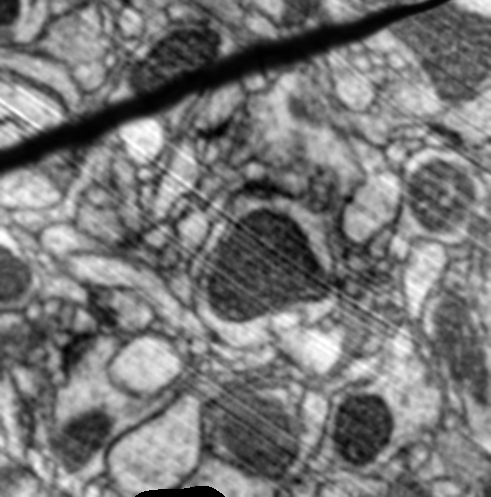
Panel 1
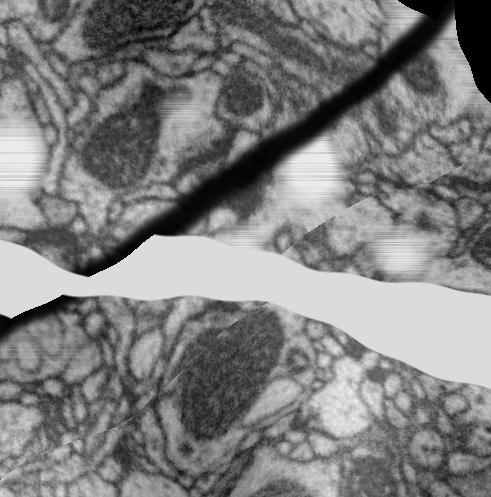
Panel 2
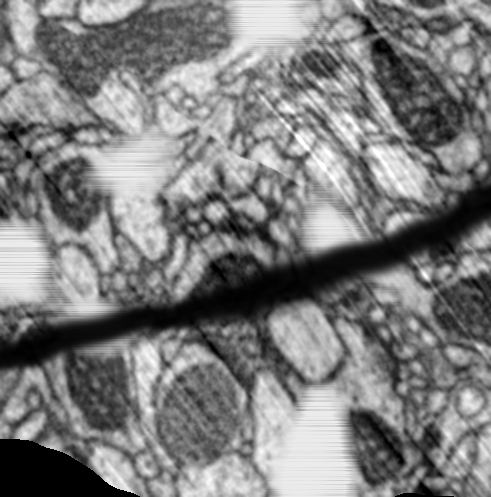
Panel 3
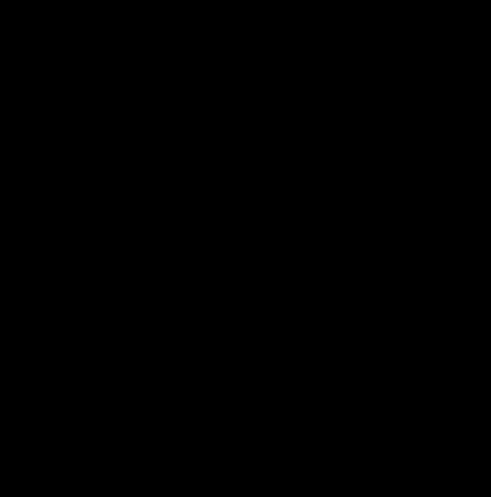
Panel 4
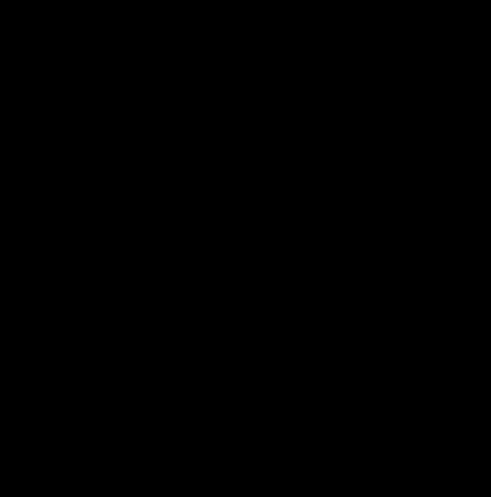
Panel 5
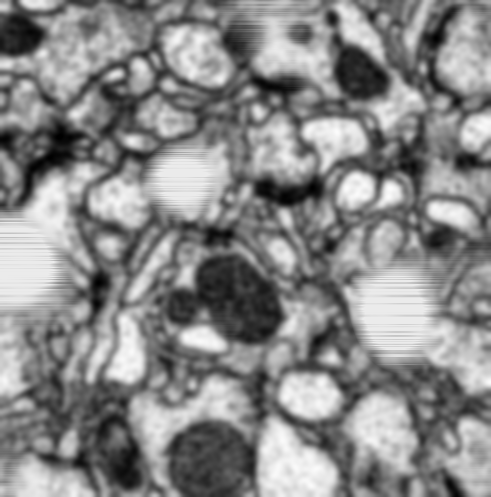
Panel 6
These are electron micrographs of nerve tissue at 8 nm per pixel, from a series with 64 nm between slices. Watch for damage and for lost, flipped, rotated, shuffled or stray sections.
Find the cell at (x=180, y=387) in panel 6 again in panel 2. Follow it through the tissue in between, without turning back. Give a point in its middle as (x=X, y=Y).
(x=302, y=451)

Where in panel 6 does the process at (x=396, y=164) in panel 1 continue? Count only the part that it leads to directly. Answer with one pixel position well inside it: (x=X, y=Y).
(x=108, y=151)

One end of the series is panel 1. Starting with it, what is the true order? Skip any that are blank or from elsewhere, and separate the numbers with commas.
1, 3, 2, 6

